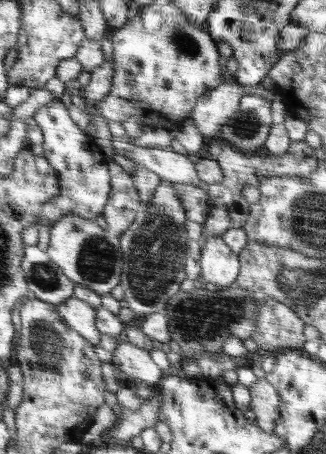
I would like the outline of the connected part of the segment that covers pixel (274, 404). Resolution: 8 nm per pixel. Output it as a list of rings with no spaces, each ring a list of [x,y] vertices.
[[[266,378],[257,379],[249,386],[251,395],[251,410],[256,414],[258,426],[265,433],[272,433],[275,422],[280,415],[280,396],[276,388],[266,381]]]

